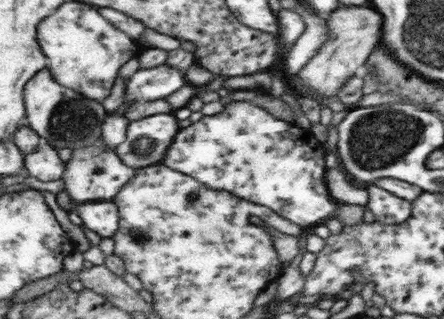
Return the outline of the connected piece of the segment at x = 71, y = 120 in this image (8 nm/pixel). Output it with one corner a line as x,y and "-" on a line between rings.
43,70
39,78
31,78
25,95
28,125
42,136
43,141
52,144
57,150
85,148
94,145
103,136
102,126
107,115
104,103
66,86
59,86
49,70

